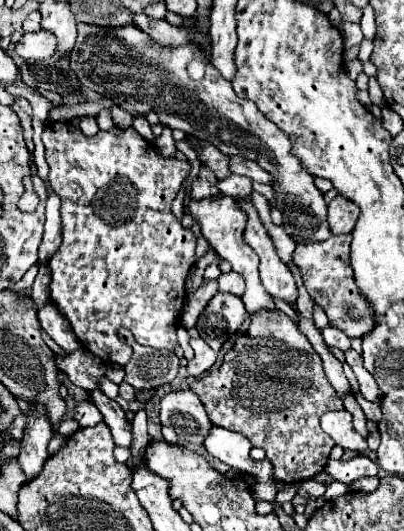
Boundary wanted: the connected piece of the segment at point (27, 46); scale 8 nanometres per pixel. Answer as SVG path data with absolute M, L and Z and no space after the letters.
M50 31L24 33L16 45L16 55L20 55L24 61L42 61L42 59L52 57L56 49L58 45Z

